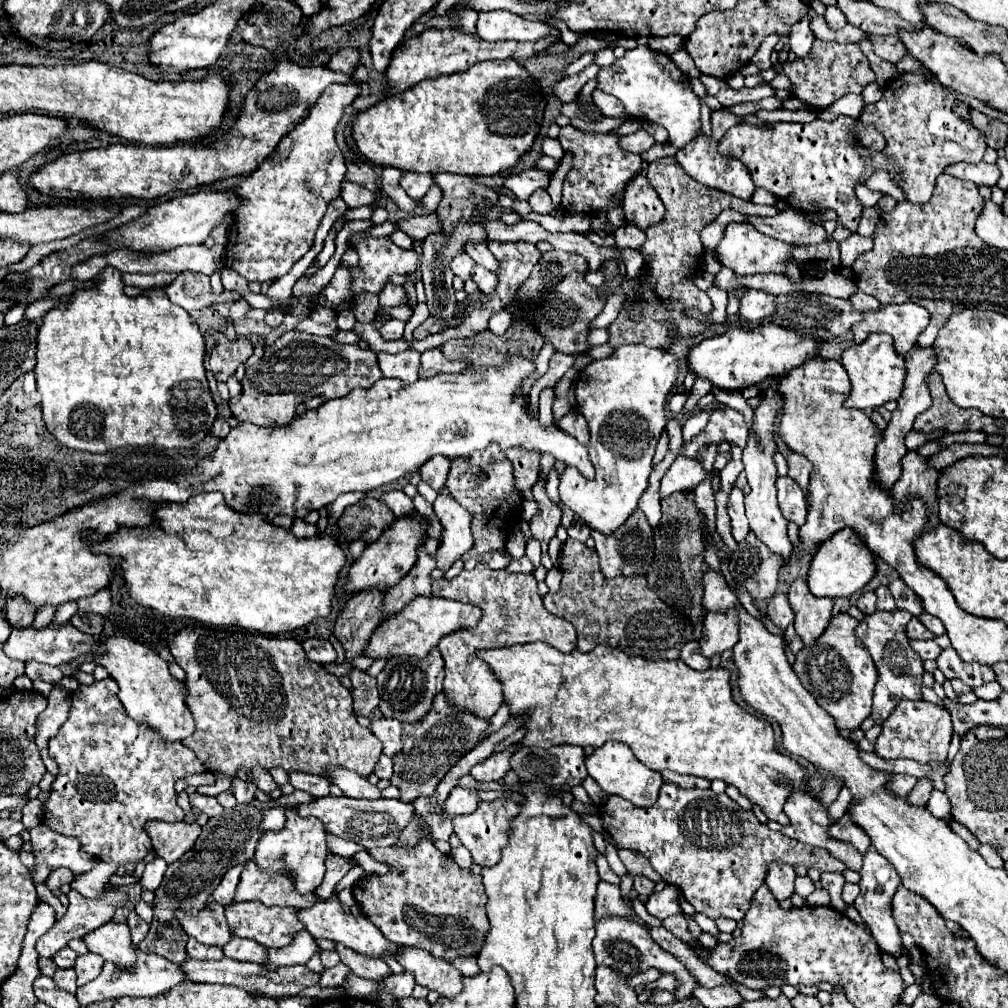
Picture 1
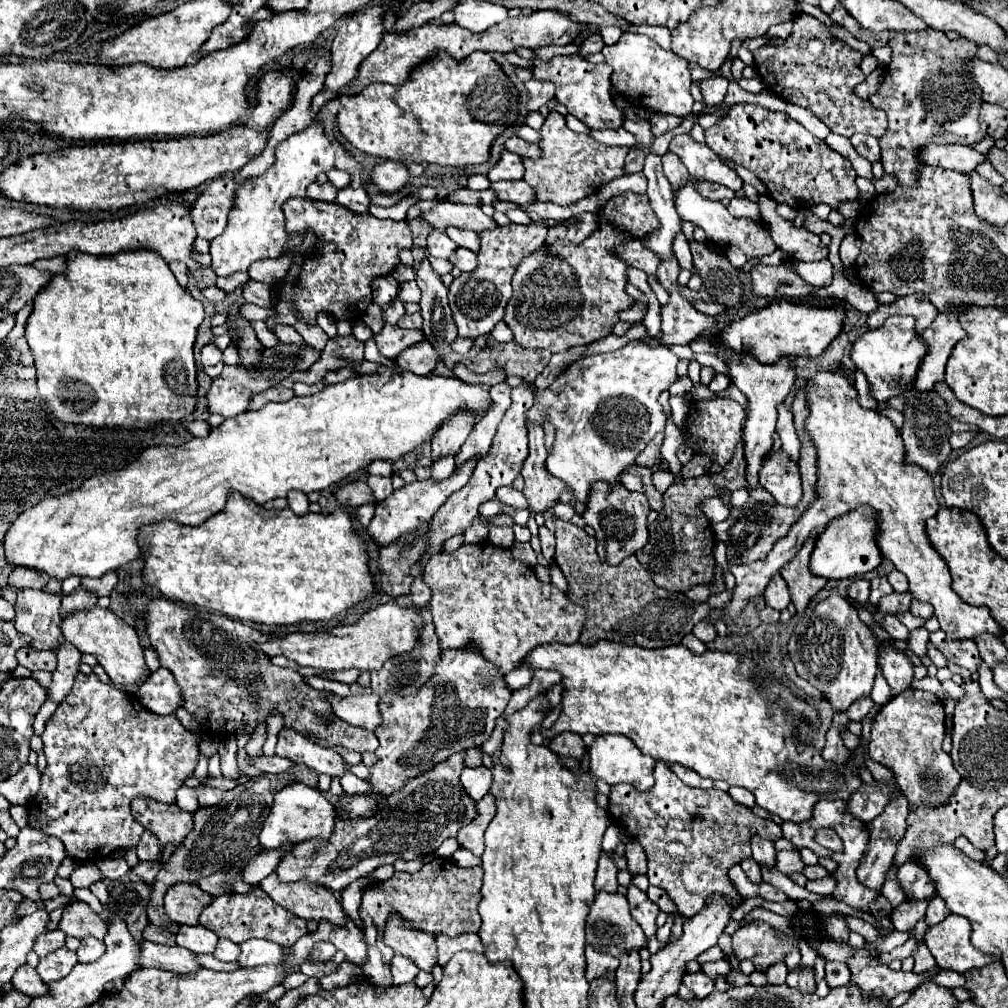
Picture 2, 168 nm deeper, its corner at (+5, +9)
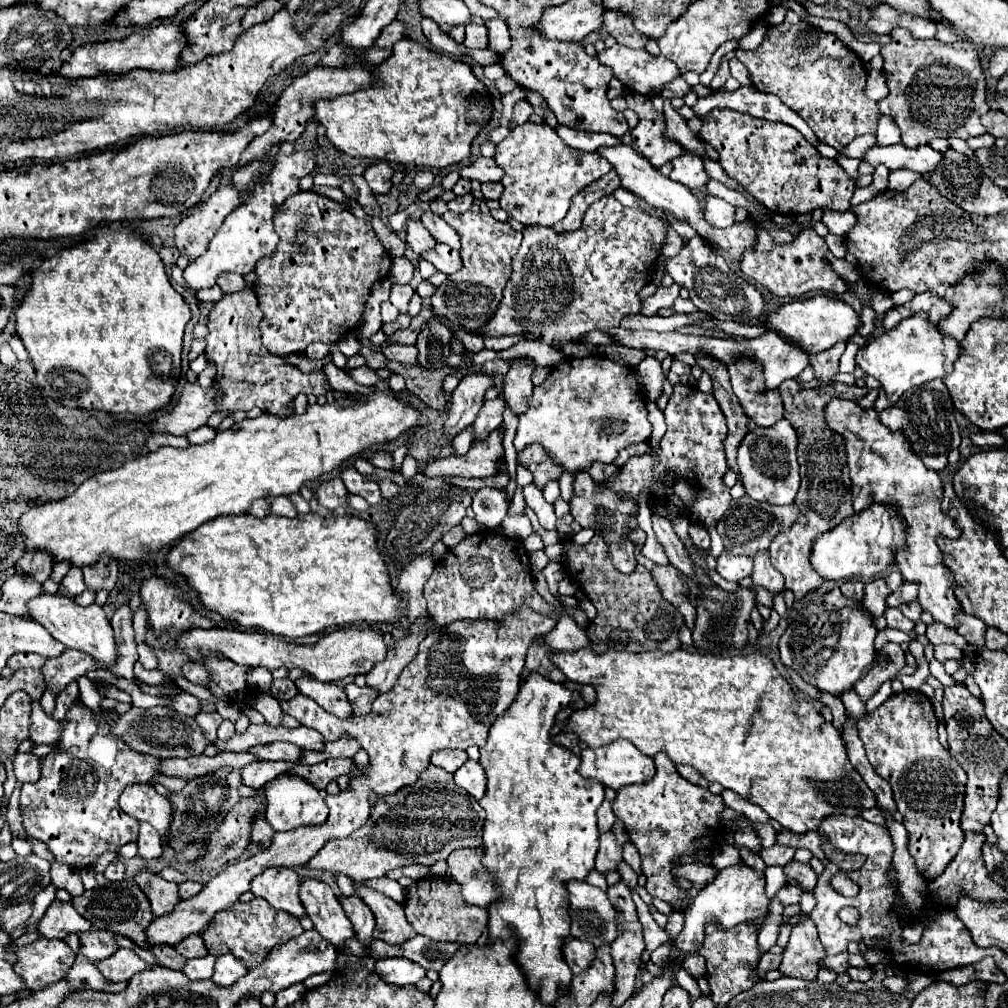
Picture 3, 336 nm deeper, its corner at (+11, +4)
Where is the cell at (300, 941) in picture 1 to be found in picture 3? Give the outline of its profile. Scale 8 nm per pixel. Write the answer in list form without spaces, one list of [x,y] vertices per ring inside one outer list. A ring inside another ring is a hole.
[[[223,954],[223,956],[217,956],[217,964],[215,964],[215,972],[211,980],[215,984],[229,986],[229,984],[235,984],[245,972],[247,972],[247,964],[243,960],[231,954]]]

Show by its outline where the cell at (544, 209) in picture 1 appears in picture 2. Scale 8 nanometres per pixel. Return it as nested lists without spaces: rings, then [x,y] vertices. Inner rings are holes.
[[[497,181],[491,185],[499,201],[513,201],[513,203],[531,203],[533,189],[523,181]]]

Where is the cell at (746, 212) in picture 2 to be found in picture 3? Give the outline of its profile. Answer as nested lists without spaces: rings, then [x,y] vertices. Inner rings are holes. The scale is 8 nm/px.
[[[705,196],[705,220],[717,228],[729,228],[735,224],[735,206],[727,204],[721,198],[715,196]]]

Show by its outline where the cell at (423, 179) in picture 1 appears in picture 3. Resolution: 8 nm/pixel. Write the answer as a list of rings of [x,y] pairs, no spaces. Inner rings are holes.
[[[387,164],[369,166],[363,176],[365,176],[365,180],[371,186],[375,196],[377,194],[387,194],[391,190],[391,176],[393,176],[393,168],[391,166],[387,166]]]

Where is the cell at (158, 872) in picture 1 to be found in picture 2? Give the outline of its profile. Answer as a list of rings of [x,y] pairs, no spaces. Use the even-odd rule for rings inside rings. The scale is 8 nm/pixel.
[[[143,831],[139,843],[137,843],[137,857],[141,861],[151,861],[151,859],[157,859],[159,853],[161,853],[161,847],[159,847],[159,839],[155,839],[155,835],[151,835],[151,831]]]

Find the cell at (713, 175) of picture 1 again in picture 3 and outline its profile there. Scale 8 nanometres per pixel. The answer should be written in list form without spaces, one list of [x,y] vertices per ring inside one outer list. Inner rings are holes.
[[[685,150],[681,156],[673,158],[671,164],[673,164],[673,172],[669,178],[681,182],[683,186],[687,186],[691,190],[703,188],[711,180],[709,174],[705,172],[703,158],[691,150]]]

